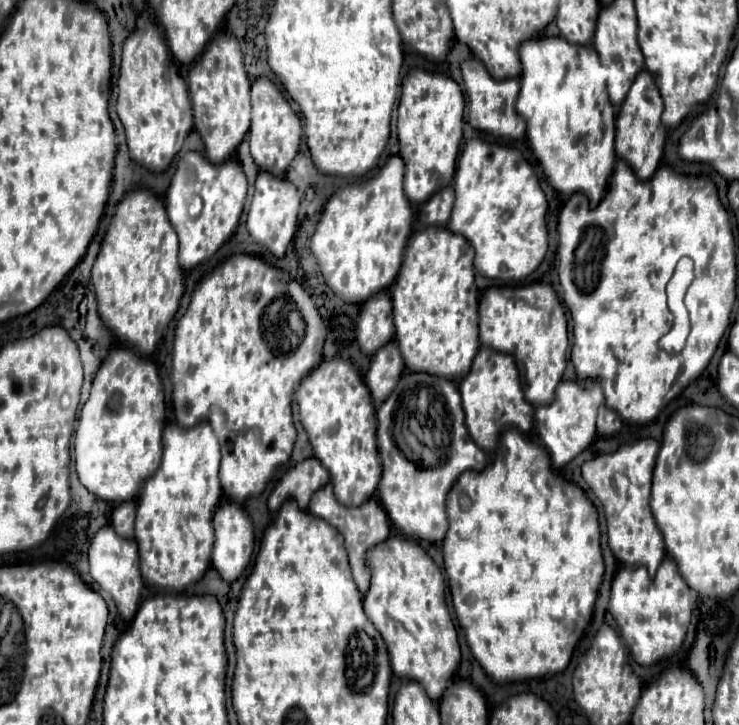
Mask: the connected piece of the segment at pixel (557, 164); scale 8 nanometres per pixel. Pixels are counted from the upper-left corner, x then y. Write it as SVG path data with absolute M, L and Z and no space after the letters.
M537 37L521 43L521 63L521 93L515 107L527 123L527 137L543 173L561 195L569 197L581 191L591 199L591 207L595 207L605 197L615 163L615 107L609 101L605 69L597 51L591 45L569 43L561 37Z

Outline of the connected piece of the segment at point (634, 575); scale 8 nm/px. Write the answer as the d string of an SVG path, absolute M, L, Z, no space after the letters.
M669 557L663 559L653 579L649 579L645 567L621 567L613 579L609 611L617 619L625 645L631 649L635 661L651 665L681 647L691 621L693 591L681 579L677 565Z

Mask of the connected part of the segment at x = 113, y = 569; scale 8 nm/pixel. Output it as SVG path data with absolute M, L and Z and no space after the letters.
M105 525L105 527L101 527L101 531L95 533L95 537L91 541L88 560L89 573L95 579L95 583L113 597L121 617L131 621L137 611L137 605L141 599L141 589L143 589L143 577L139 571L139 553L137 553L135 539L121 539L121 535L117 535L111 525Z

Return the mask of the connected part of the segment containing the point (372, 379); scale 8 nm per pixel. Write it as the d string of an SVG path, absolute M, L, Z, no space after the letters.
M389 341L385 347L381 347L381 351L373 355L365 381L377 405L383 403L393 391L393 387L397 385L397 379L403 373L403 365L405 363L403 363L401 353L397 351L395 341Z

